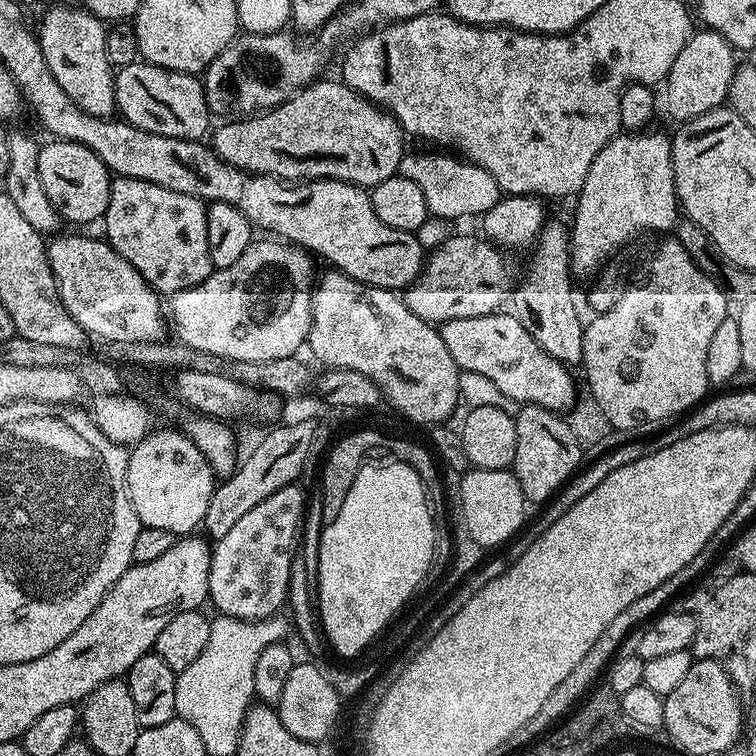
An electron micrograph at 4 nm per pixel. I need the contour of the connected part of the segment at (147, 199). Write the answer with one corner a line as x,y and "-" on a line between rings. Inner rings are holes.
123,181
120,196
109,195
102,225
107,243
160,294
200,284
214,270
208,253
208,213
195,196
166,190
154,182

